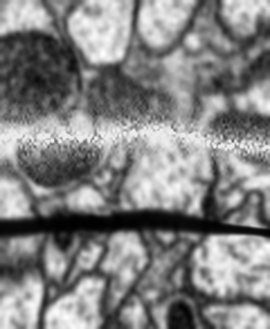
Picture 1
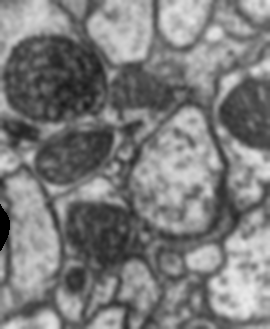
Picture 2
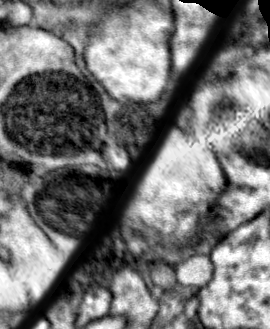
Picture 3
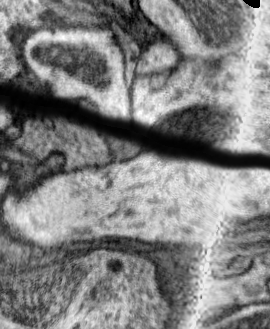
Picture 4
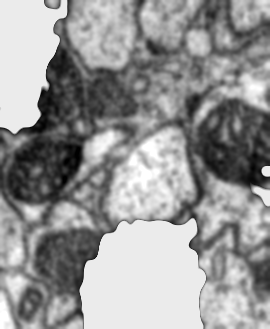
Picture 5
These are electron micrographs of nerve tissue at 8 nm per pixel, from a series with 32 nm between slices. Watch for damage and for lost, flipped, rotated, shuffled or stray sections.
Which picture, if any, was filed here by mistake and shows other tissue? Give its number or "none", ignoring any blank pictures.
4

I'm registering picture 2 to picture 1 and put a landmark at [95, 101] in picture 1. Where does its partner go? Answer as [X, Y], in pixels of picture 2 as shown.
[118, 97]

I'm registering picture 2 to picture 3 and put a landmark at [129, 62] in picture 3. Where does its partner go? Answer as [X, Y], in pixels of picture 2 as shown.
[123, 25]

